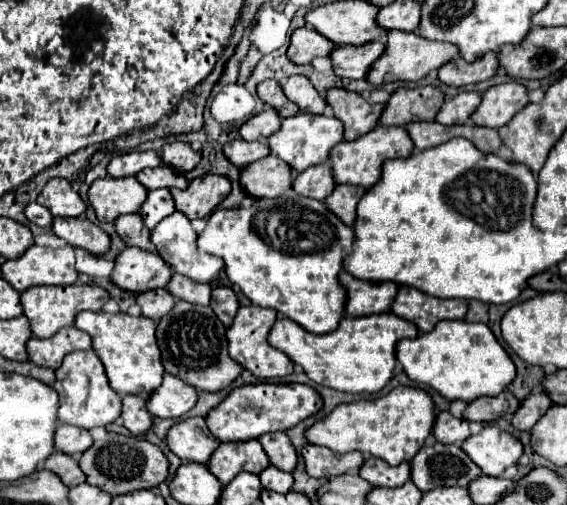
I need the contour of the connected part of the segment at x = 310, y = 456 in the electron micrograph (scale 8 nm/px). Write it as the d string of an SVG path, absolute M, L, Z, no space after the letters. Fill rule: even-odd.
M308 444L302 450L306 472L314 478L332 478L346 474L350 470L360 470L364 464L364 454L362 452L348 452L348 454L338 454L332 450L326 450L324 446Z

